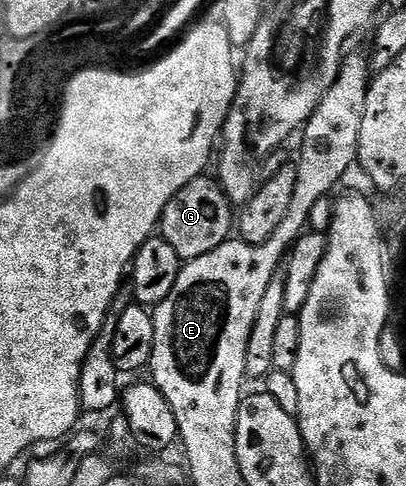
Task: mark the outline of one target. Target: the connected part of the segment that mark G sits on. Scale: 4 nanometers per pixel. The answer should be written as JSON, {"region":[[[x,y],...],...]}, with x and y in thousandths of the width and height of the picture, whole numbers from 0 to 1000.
{"region":[[[512,360],[480,364],[468,377],[458,377],[458,385],[448,385],[448,393],[438,393],[438,401],[429,401],[429,409],[419,409],[419,418],[409,418],[404,438],[394,444],[394,461],[389,465],[392,486],[409,492],[409,500],[419,500],[419,508],[429,508],[429,516],[438,516],[446,539],[475,537],[498,525],[517,525],[517,516],[527,516],[527,508],[537,508],[544,500],[564,494],[576,479],[576,424],[542,387],[539,370],[512,366]]]}

